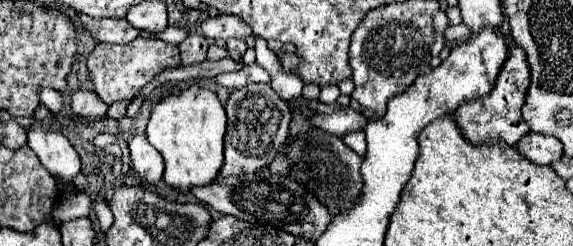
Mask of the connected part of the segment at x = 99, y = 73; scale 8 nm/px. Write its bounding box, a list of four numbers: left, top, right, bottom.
[87,38,179,104]

